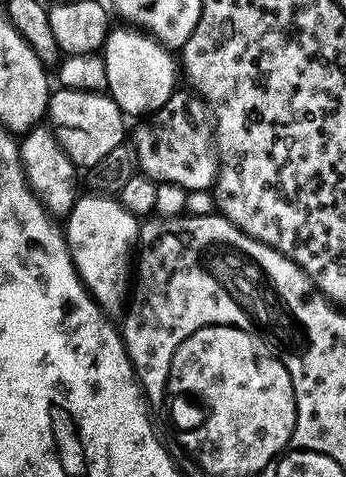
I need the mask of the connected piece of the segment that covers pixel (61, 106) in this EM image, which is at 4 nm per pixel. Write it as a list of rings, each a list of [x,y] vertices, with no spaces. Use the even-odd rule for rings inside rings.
[[[63,86],[57,89],[57,92],[55,89],[49,95],[46,113],[54,127],[56,137],[75,165],[81,169],[94,166],[96,168],[110,150],[125,143],[125,112],[104,92],[89,92],[83,88]]]

